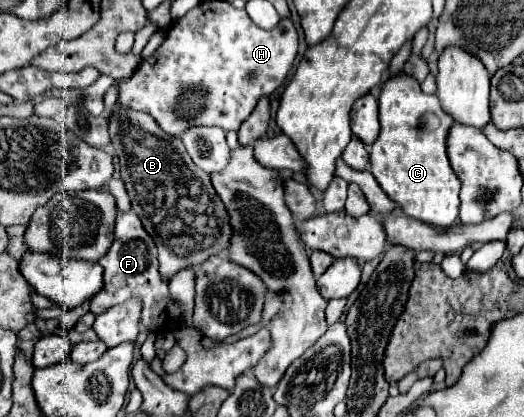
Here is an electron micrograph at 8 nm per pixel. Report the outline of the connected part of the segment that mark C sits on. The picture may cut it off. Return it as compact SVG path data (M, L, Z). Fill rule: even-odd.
M399 75L383 83L381 97L379 97L379 121L381 121L381 135L371 145L371 173L387 193L391 201L395 201L405 215L423 221L433 227L451 227L459 215L459 178L451 165L445 151L445 139L453 119L441 109L439 99L435 95L425 95L419 83L413 77Z

